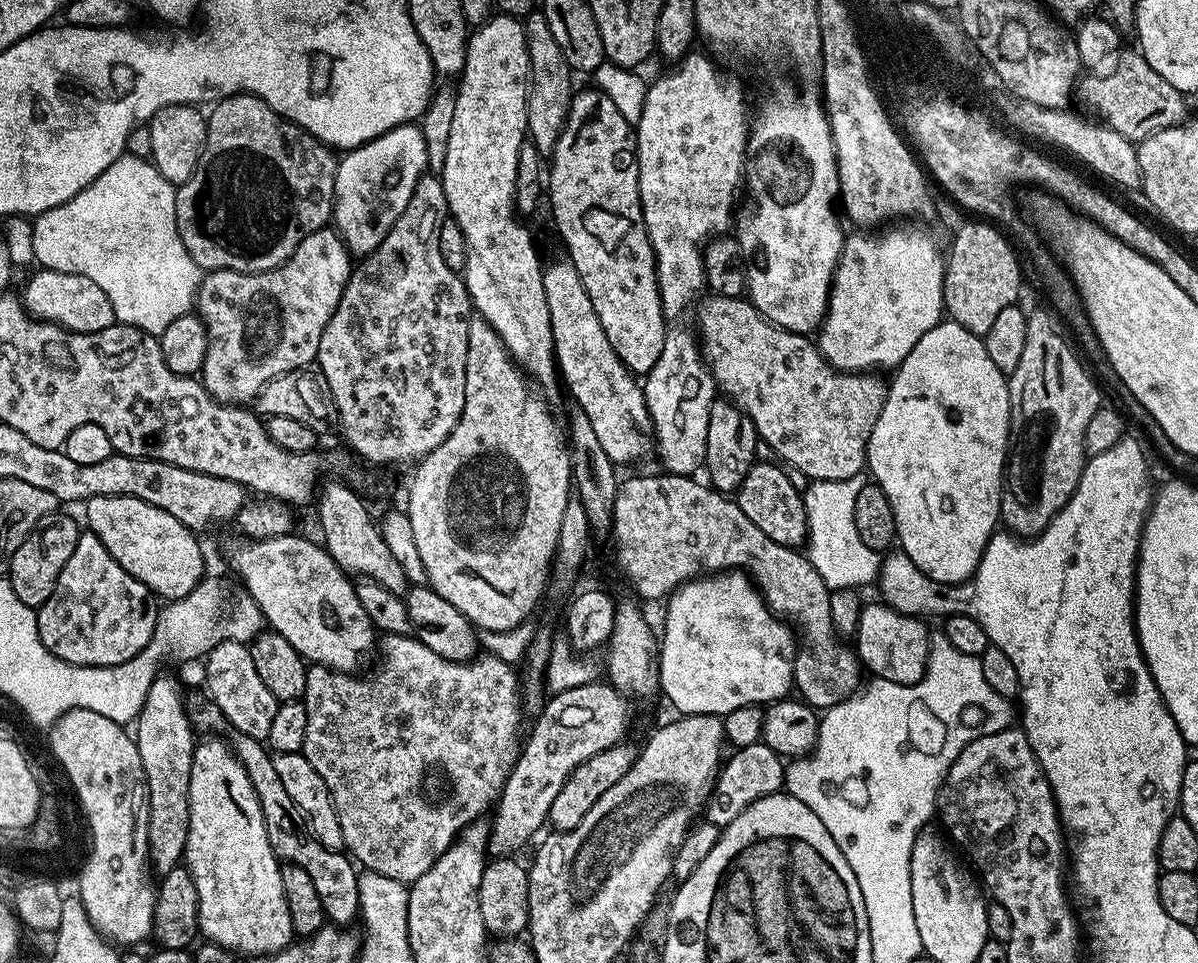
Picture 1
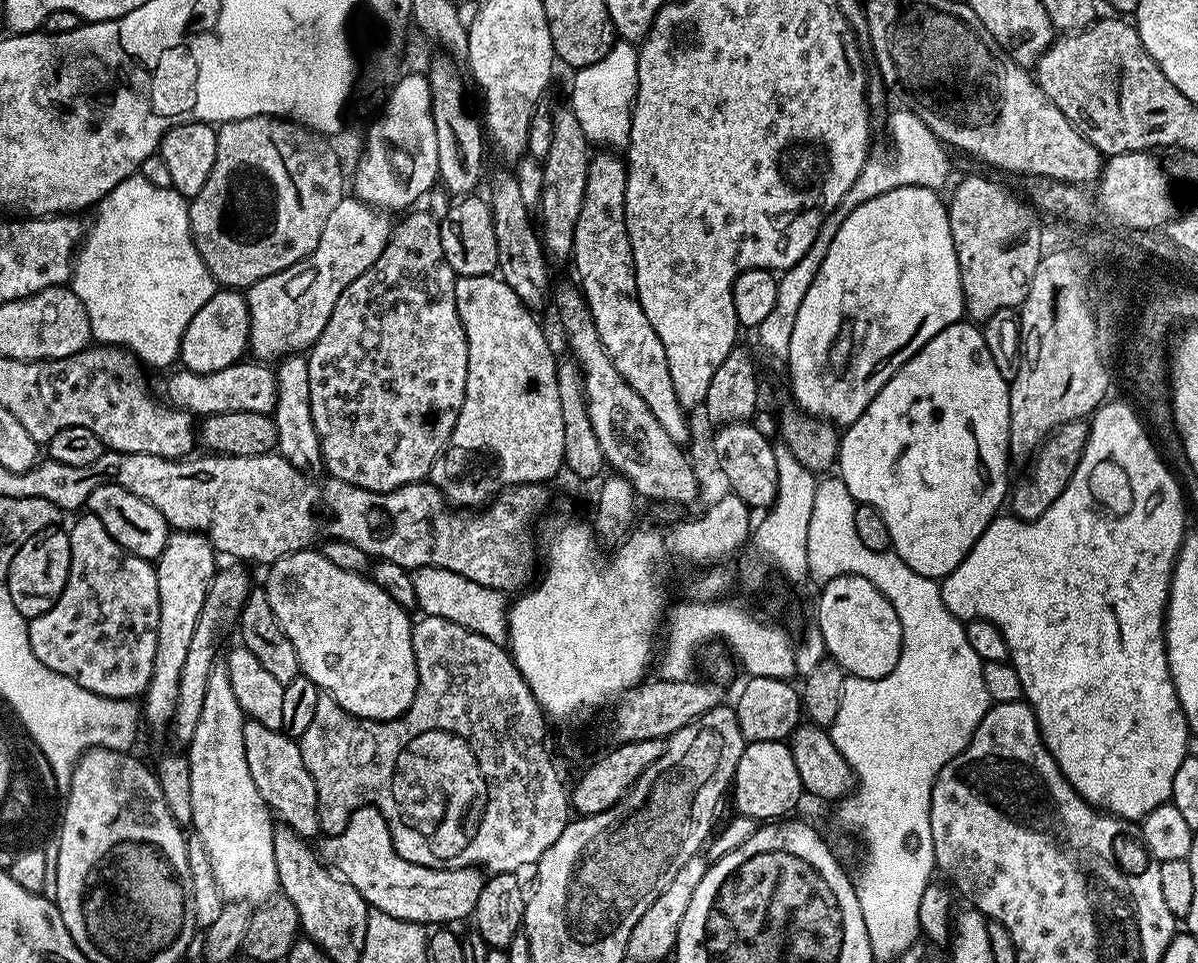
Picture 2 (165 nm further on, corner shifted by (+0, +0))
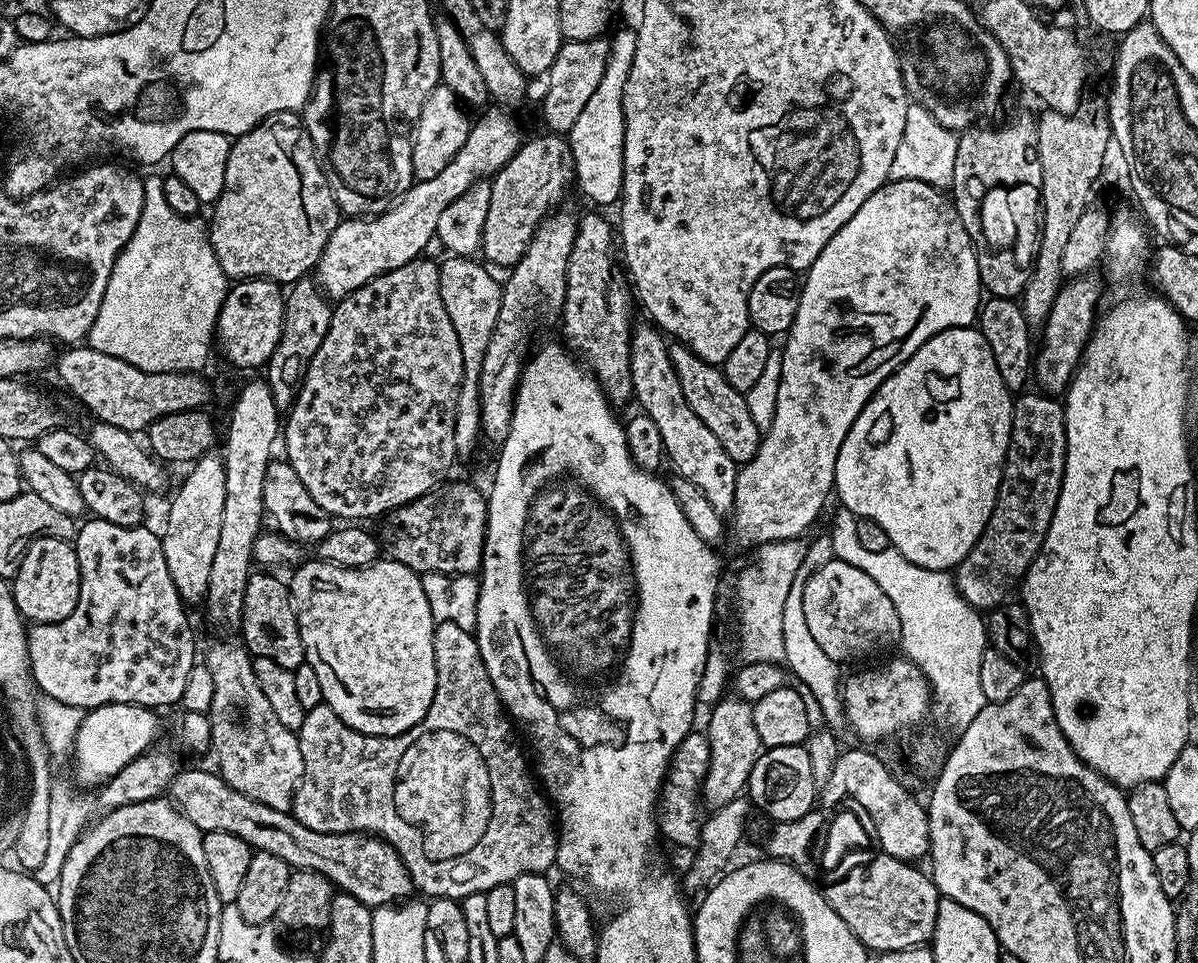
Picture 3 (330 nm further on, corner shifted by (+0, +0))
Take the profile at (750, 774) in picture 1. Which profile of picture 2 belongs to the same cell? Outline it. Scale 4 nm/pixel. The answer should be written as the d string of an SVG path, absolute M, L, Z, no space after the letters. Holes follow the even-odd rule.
M785 741L778 742L754 742L745 743L744 753L736 767L734 777L734 792L736 788L736 809L742 816L749 816L751 820L757 822L775 822L787 817L788 812L802 797L800 779L798 778L798 766L794 764L794 754L791 747Z

